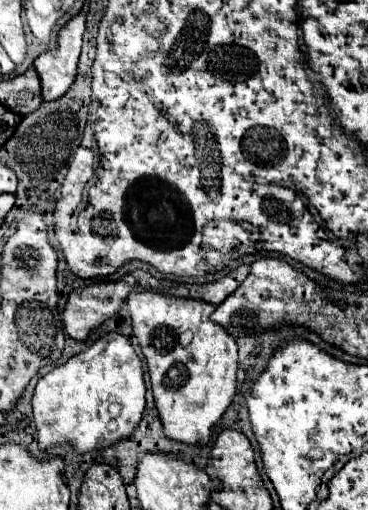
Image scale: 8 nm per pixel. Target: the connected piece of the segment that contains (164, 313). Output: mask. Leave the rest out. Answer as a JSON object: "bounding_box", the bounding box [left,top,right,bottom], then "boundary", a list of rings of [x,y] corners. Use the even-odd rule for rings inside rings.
{"bounding_box":[128,290,236,446],"boundary":[[[152,290],[134,292],[128,298],[134,336],[138,338],[148,364],[154,402],[164,434],[170,440],[192,446],[206,446],[210,442],[212,426],[228,410],[236,394],[236,340],[210,320],[214,308],[216,306],[200,300],[174,298]]]}

